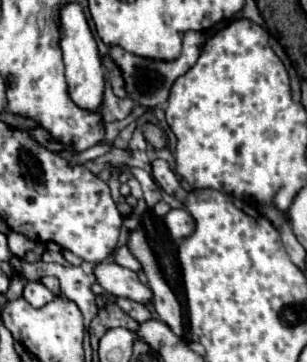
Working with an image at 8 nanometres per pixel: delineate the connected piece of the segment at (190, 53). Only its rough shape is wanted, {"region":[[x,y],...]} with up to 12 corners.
{"region":[[188,31],[176,61],[136,57],[118,45],[128,95],[144,107],[168,99],[196,63],[206,33]]}

